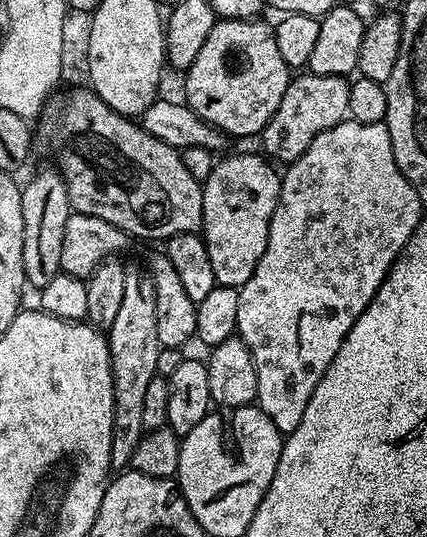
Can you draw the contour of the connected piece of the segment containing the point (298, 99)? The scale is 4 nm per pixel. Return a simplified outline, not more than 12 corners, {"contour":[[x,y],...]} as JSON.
{"contour":[[295,74],[260,132],[295,163],[349,116],[343,76]]}

